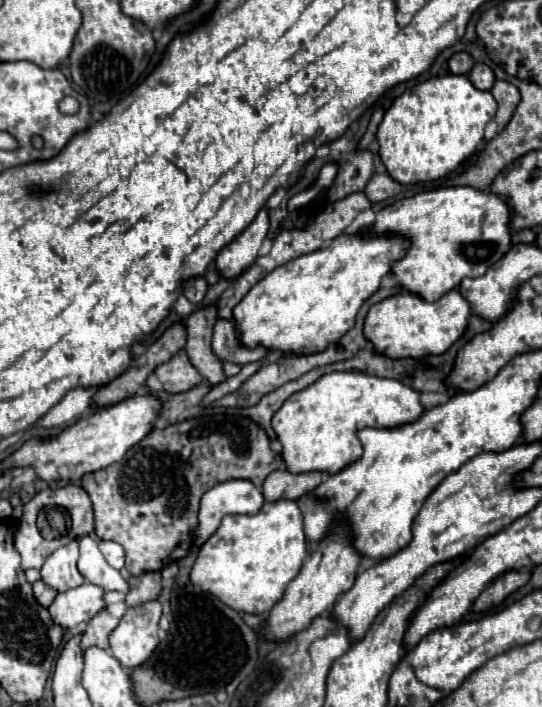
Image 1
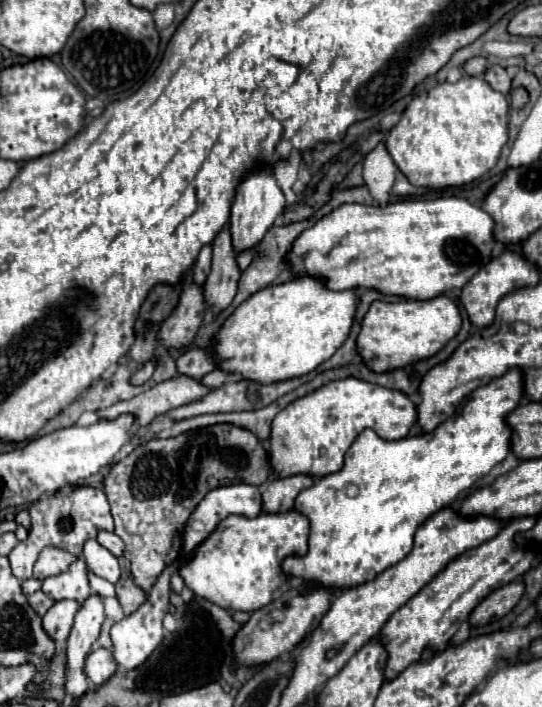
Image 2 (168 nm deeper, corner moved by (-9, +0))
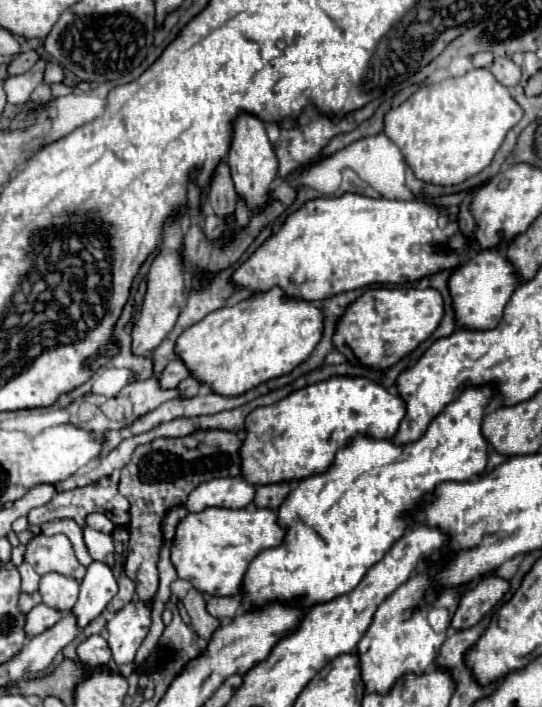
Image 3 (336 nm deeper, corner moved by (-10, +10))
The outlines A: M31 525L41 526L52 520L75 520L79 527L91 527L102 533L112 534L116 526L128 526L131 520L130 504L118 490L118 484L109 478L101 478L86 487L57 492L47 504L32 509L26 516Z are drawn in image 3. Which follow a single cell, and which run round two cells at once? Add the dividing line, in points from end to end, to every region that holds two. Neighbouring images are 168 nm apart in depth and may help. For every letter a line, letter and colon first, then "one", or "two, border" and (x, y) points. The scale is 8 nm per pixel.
A: two, border (86, 525), (85, 518), (91, 512), (102, 512), (115, 526)

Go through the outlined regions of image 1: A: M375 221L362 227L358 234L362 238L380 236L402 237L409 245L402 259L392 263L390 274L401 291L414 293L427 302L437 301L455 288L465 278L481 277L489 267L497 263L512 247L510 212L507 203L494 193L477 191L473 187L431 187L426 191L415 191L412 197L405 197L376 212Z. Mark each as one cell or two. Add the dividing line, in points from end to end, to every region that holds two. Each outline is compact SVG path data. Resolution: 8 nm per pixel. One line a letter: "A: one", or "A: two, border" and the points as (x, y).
A: one

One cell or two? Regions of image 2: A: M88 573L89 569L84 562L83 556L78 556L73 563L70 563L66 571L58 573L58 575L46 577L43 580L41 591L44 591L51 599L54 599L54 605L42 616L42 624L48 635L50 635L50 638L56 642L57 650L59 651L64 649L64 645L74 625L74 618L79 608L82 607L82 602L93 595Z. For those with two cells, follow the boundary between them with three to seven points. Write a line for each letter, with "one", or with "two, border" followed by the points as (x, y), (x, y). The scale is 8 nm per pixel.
A: two, border (54, 602), (62, 598), (75, 598), (81, 602)

